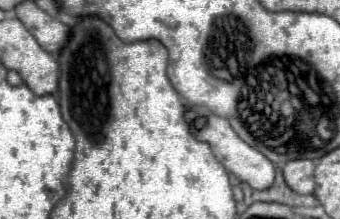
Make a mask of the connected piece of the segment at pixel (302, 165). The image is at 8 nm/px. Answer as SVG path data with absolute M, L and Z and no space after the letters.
M296 159L296 161L288 161L282 167L286 185L296 191L296 193L314 193L314 161L310 159Z

